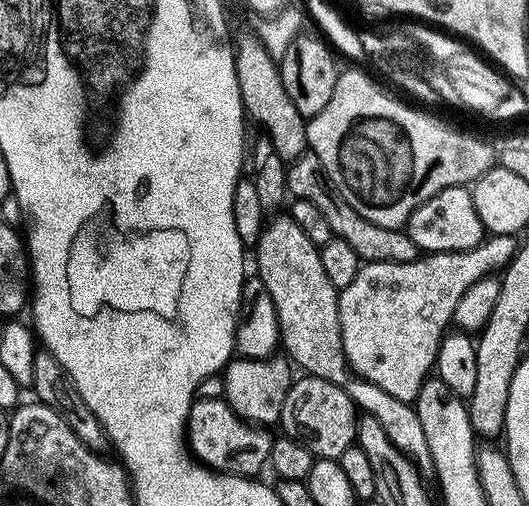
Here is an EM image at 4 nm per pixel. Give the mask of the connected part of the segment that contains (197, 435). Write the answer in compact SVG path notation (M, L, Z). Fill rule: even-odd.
M219 396L197 399L192 403L192 410L188 416L188 427L186 430L186 444L193 457L204 466L205 469L211 469L213 473L227 473L229 477L246 477L249 479L259 478L260 472L269 468L273 435L268 433L267 428L251 425L249 421L244 421L229 407L227 401Z

